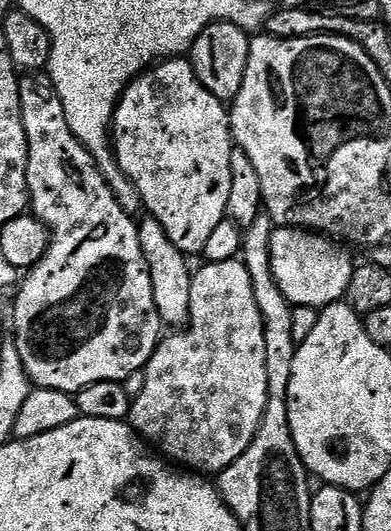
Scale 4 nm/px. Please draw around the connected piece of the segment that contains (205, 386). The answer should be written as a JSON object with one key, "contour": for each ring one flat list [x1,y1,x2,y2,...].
{"contour":[[233,259,219,263,203,262,201,266,199,271,197,268,190,276,190,284,192,285,190,321,184,329,178,329,167,334,159,342,158,348,152,353,150,360,146,362,144,389,140,389,140,393,133,396,128,422,151,448,157,449,167,460,173,461,194,473,210,473,206,471,220,473,225,467,232,465,242,456,244,449,248,449,252,445,252,441,260,429,260,421,264,417,264,409,268,401,268,365,266,364,268,353,264,353,264,321,260,308,256,306,256,293,252,293,252,277,248,277,248,269,245,265,238,259]]}

